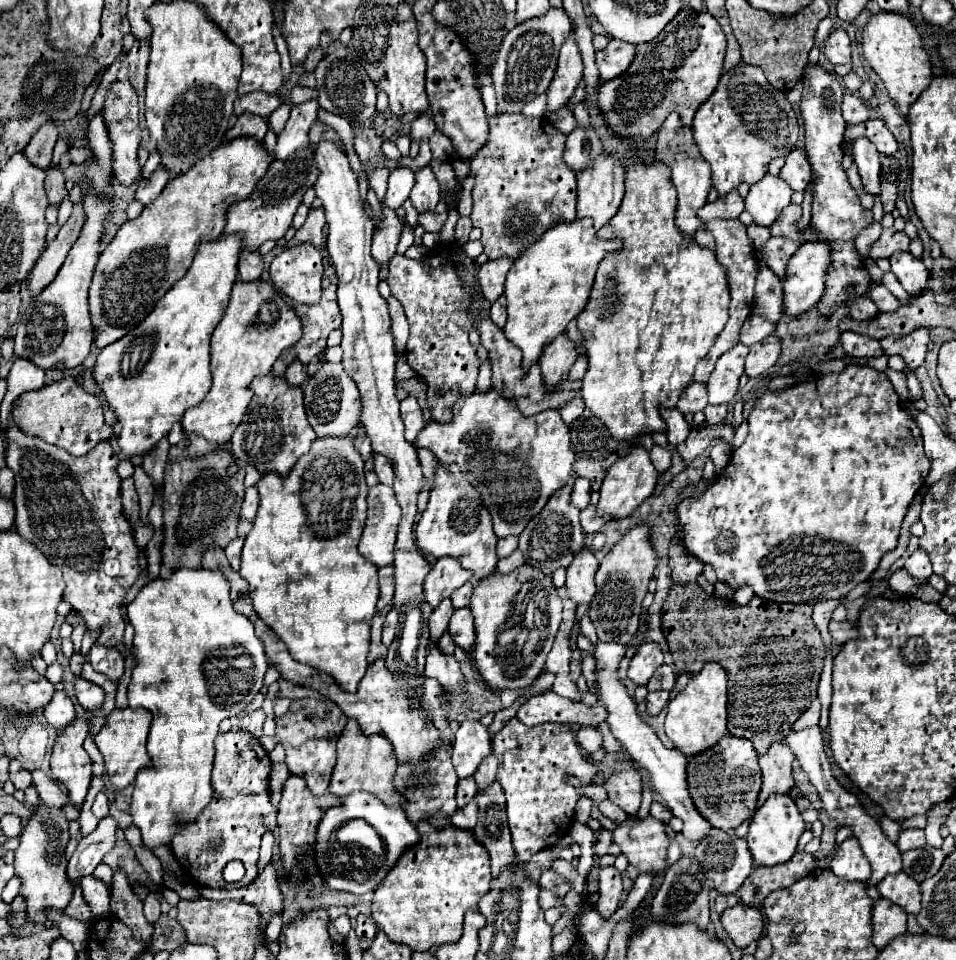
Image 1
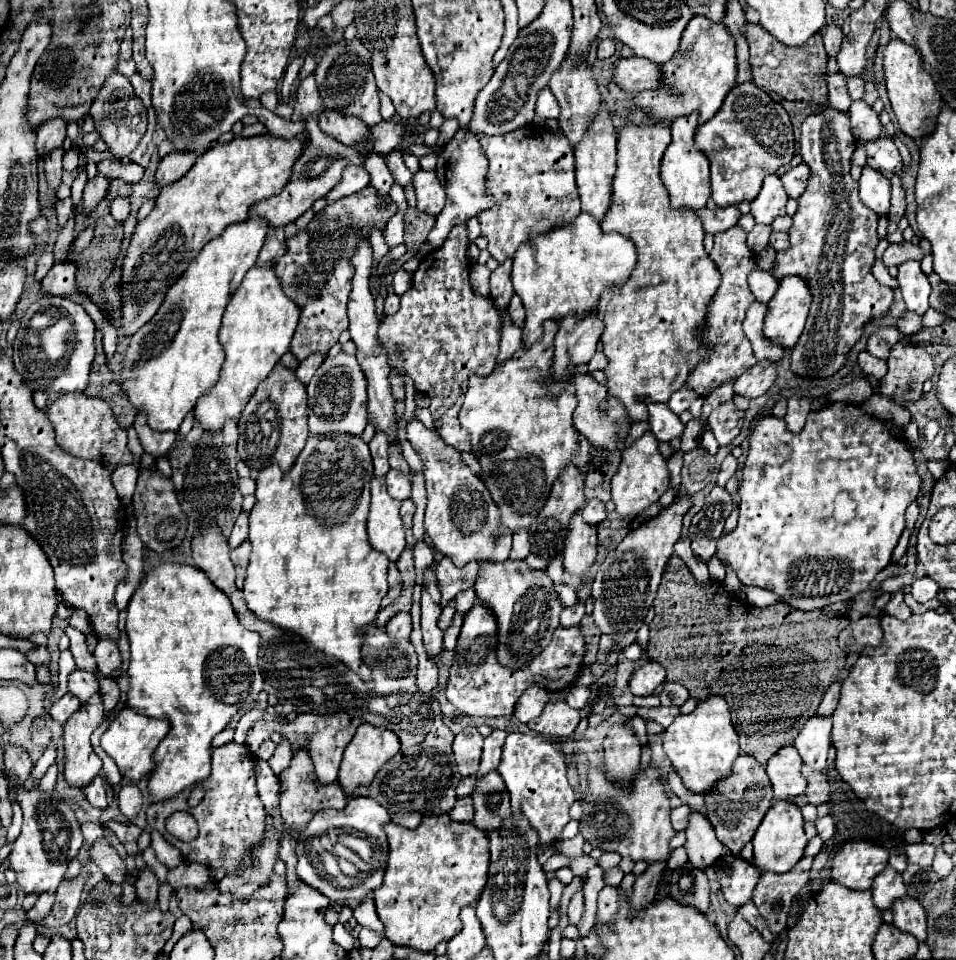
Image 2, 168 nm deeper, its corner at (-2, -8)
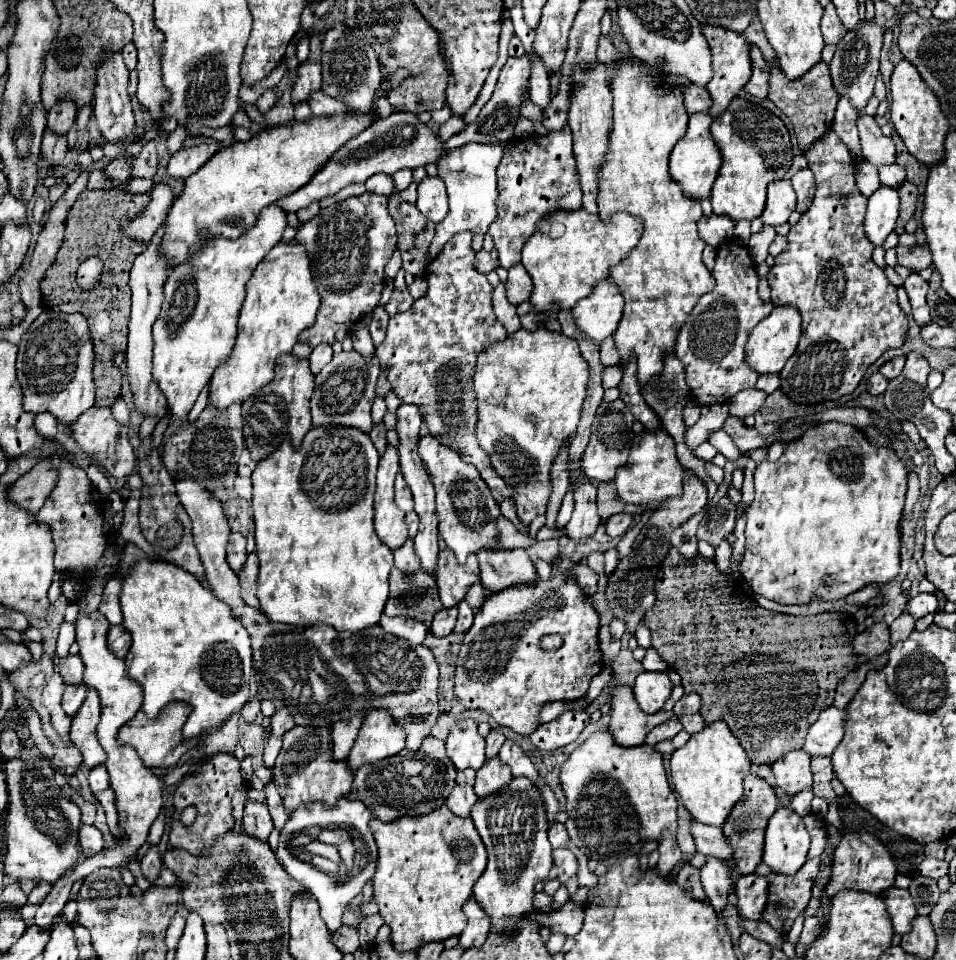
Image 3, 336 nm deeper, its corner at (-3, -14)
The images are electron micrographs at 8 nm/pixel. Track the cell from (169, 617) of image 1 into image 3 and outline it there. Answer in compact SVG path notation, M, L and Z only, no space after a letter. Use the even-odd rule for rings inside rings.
M140 560L124 578L120 604L124 614L122 626L132 634L132 646L128 656L124 658L126 674L130 676L130 680L142 686L144 700L140 710L148 718L160 716L160 712L172 702L188 704L192 708L192 714L182 728L182 736L184 740L190 740L204 736L208 728L224 724L234 712L242 710L242 706L250 700L250 636L230 614L230 608L222 600L218 600L196 576L168 562Z

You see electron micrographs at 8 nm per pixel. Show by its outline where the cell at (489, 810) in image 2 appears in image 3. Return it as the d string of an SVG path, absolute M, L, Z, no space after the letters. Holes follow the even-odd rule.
M490 758L484 762L484 766L476 774L474 792L480 800L484 800L484 798L488 798L488 794L494 794L494 792L506 788L506 784L510 784L510 780L512 780L510 768L504 762L500 762L498 758Z

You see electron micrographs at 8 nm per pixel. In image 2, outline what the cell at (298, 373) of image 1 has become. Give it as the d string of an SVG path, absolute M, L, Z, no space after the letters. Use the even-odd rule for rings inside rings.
M315 352L315 354L307 356L303 362L299 362L299 368L295 370L297 378L299 378L303 384L307 384L307 382L313 378L313 374L317 372L317 368L321 366L321 362L325 360L325 356L327 356L327 354L323 354L323 352Z

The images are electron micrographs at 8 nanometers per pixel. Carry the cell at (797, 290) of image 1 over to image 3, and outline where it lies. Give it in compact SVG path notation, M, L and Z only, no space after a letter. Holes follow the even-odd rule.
M776 306L770 316L766 316L750 334L748 344L746 344L746 352L748 352L748 364L756 370L756 372L780 372L786 364L786 360L794 354L798 340L800 340L800 332L802 332L802 320L800 320L800 312L796 312L796 308L792 306Z

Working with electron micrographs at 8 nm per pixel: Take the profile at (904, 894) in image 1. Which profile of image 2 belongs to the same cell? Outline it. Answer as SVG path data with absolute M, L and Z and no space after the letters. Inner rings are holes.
M905 898L903 902L895 904L893 918L895 918L895 926L901 932L915 936L919 942L927 940L927 916L923 906L915 902L915 898Z

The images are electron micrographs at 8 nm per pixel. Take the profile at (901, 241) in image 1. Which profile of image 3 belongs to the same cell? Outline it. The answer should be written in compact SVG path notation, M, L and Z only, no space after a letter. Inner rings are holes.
M898 244L898 266L906 266L914 272L920 272L924 268L928 268L932 264L932 256L928 246L912 246L912 248L904 248Z

